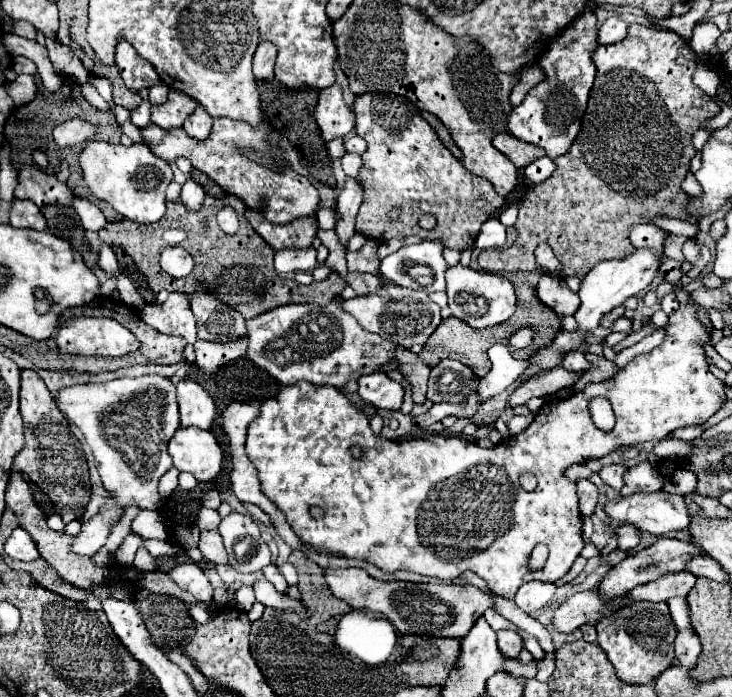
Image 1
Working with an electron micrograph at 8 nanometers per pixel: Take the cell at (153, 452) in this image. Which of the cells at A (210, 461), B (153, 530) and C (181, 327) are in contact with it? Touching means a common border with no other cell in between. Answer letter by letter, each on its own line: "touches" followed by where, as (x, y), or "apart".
A: touches (167, 446)
B: touches (149, 509)
C: apart

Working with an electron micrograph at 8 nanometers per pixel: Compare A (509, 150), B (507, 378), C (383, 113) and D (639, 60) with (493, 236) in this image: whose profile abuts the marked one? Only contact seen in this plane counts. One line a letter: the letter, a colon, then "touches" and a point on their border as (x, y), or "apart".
A: apart
B: apart
C: touches (481, 227)
D: touches (494, 247)

